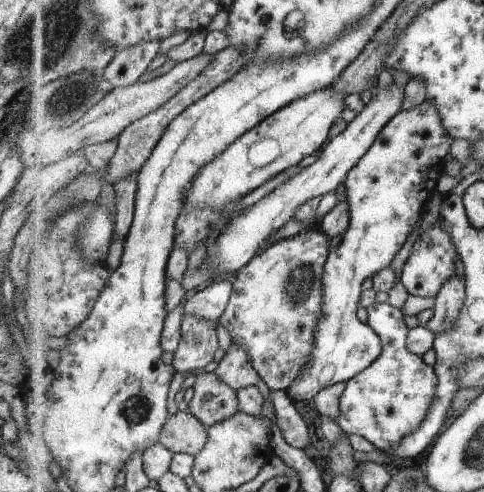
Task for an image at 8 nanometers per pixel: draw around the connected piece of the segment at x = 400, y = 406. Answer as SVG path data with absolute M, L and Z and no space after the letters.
M386 302L372 304L366 309L367 323L380 335L383 350L381 356L369 368L347 382L347 388L340 400L342 411L337 418L337 423L343 431L350 435L369 439L383 453L395 453L398 449L397 444L414 435L424 424L430 408L434 405L438 376L434 365L425 364L420 355L409 350L410 329L407 328L403 310Z

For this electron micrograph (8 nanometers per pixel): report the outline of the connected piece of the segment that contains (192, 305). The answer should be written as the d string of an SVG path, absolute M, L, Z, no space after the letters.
M235 277L219 278L212 285L197 291L187 299L184 312L187 315L197 315L200 319L219 322L229 304Z

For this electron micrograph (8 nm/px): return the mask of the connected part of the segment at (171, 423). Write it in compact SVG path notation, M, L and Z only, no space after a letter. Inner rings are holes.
M190 410L178 411L169 417L161 429L159 440L174 453L191 453L196 456L205 446L208 429Z

